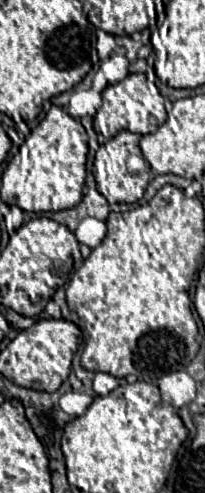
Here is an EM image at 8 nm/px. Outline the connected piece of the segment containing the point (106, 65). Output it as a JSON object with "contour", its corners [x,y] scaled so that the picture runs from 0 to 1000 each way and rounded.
{"contour":[[[551,112],[522,122],[502,124],[488,138],[454,160],[454,174],[493,178],[493,191],[522,172],[561,170],[595,164],[624,150],[634,128],[600,112]]]}

